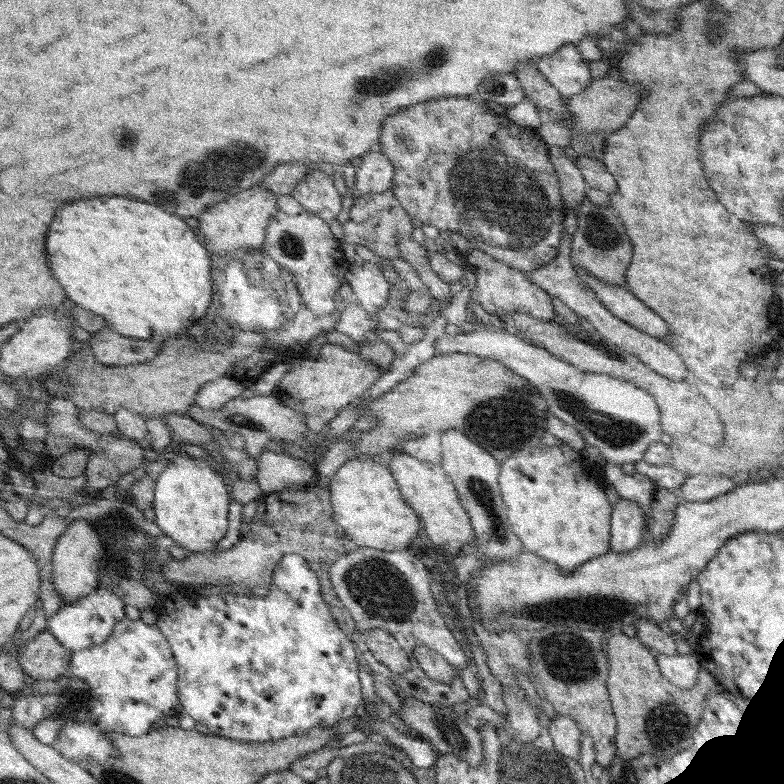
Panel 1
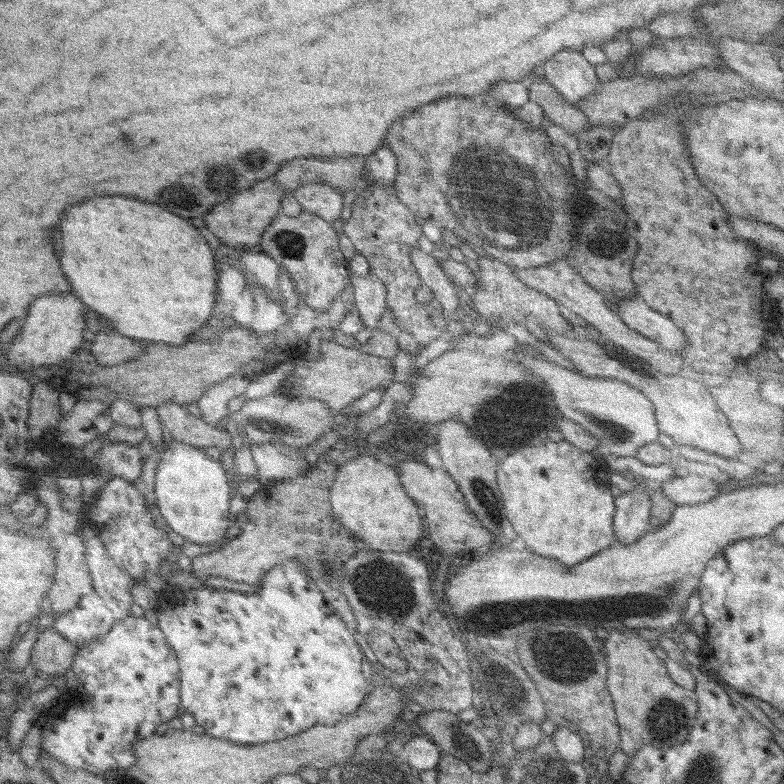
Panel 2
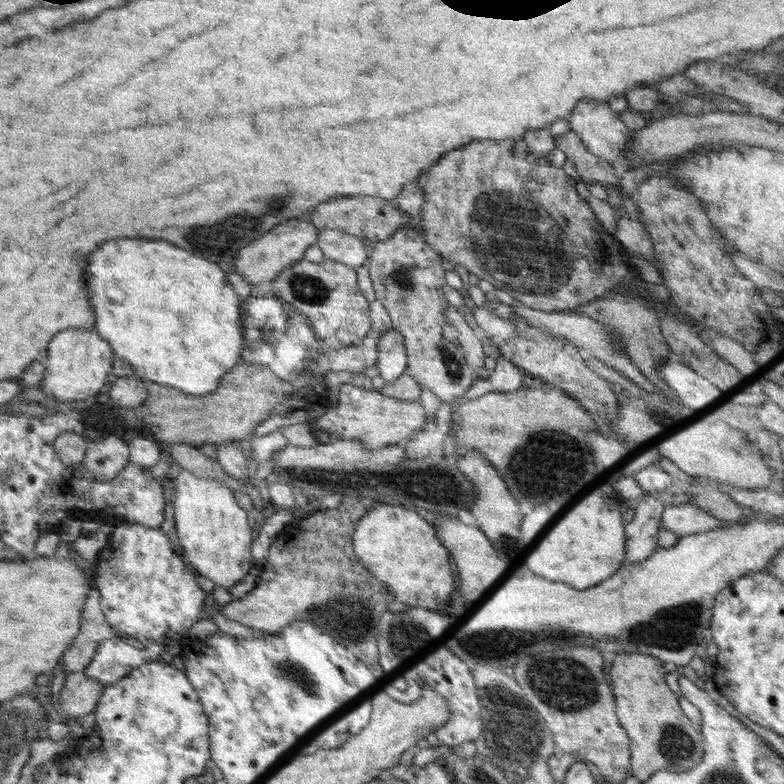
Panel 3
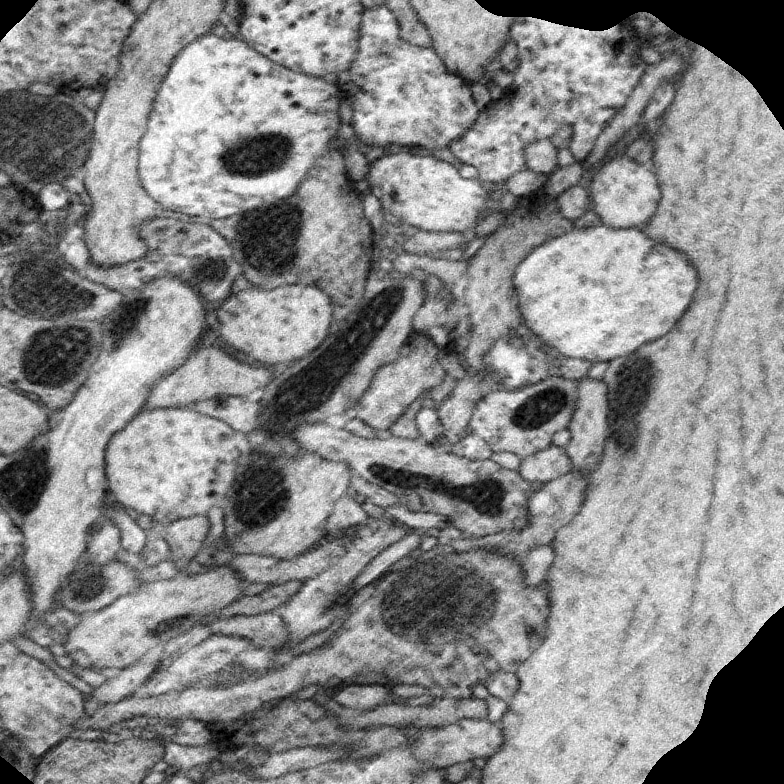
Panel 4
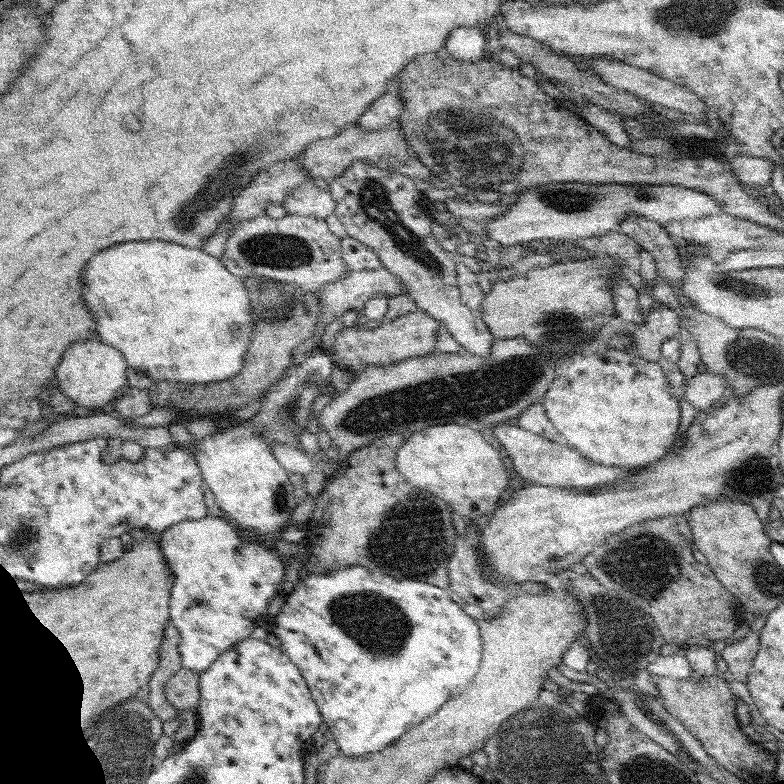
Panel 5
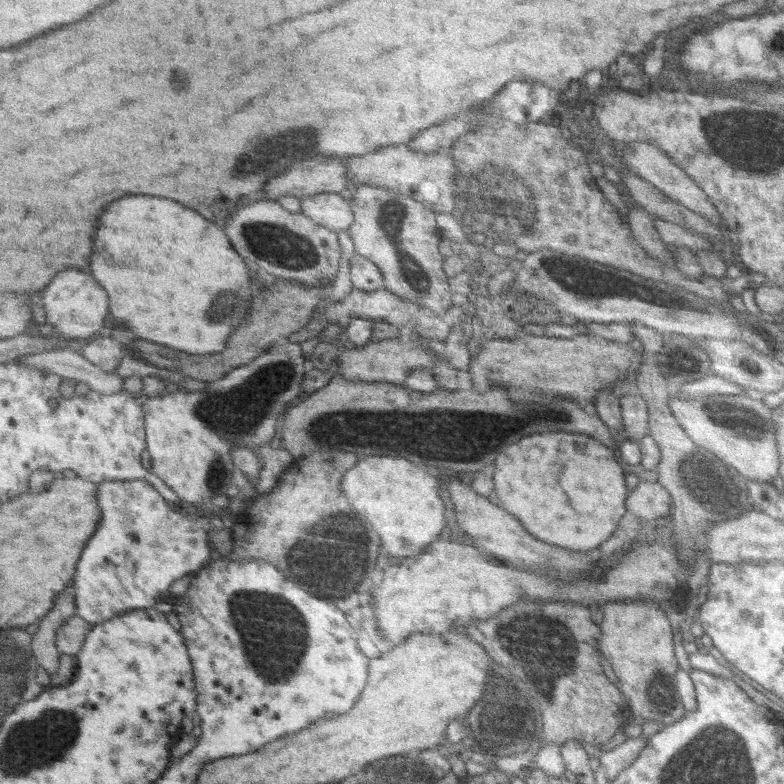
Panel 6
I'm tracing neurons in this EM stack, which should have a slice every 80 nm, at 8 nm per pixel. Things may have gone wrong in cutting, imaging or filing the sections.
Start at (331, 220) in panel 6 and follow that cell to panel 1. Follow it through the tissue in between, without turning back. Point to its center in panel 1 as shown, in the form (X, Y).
(317, 194)

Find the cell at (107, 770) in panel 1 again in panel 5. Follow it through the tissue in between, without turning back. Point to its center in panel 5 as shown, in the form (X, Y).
(529, 638)

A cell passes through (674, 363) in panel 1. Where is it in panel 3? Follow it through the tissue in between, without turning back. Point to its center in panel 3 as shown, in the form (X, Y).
(579, 329)

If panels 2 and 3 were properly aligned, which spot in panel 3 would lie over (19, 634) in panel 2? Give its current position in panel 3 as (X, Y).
(40, 679)

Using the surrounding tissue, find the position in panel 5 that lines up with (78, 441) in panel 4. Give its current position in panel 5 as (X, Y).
(679, 482)

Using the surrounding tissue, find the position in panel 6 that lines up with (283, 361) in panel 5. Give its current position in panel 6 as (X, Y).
(257, 353)

